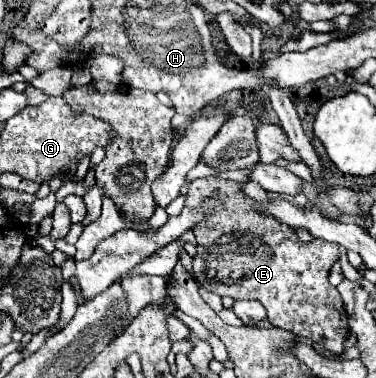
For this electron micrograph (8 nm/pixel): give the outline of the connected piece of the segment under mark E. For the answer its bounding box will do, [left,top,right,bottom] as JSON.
[185,177,349,353]

